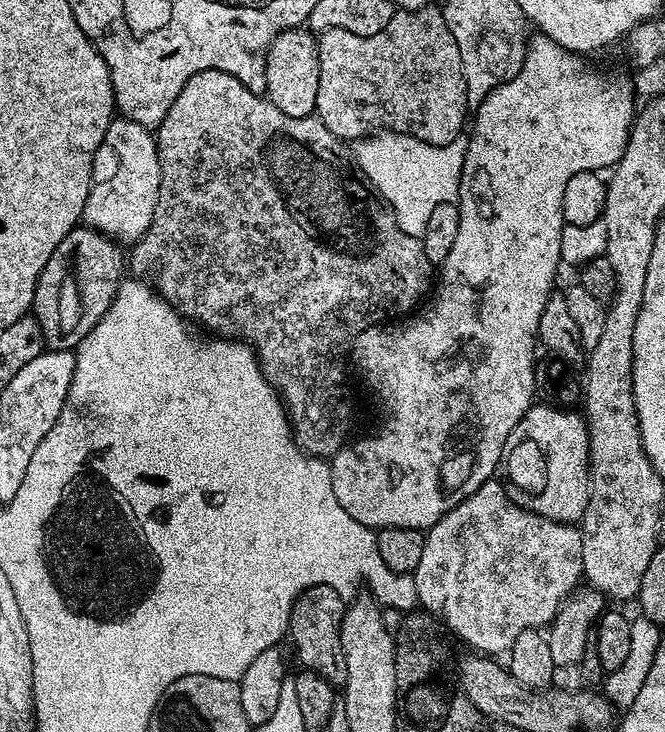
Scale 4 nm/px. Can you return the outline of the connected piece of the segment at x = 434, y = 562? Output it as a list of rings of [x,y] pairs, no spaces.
[[[493,478],[487,480],[482,486],[478,486],[478,490],[474,490],[474,494],[470,494],[461,504],[454,506],[454,510],[447,512],[433,528],[427,529],[424,545],[422,546],[422,558],[418,558],[418,566],[412,576],[419,607],[425,613],[431,614],[443,621],[447,629],[449,626],[454,635],[461,636],[472,647],[469,649],[475,650],[480,654],[496,654],[492,652],[507,653],[514,646],[515,639],[523,631],[528,629],[540,630],[545,626],[551,625],[552,621],[556,619],[556,611],[559,610],[560,605],[564,603],[565,598],[571,592],[577,591],[579,584],[576,583],[582,580],[584,576],[580,528],[576,524],[563,524],[557,520],[542,518],[538,514],[534,514],[530,510],[518,506],[508,496],[508,488],[501,481],[500,485],[498,480]]]

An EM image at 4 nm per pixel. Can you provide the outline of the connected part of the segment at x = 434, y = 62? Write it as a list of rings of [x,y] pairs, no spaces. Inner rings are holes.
[[[439,7],[420,8],[416,12],[398,10],[390,18],[390,22],[386,22],[386,26],[382,30],[378,30],[378,34],[370,34],[369,36],[350,34],[350,30],[342,30],[341,28],[327,28],[325,32],[319,33],[316,45],[318,46],[318,98],[316,99],[315,115],[319,116],[326,126],[326,130],[339,136],[341,140],[356,142],[369,135],[373,130],[401,132],[427,144],[449,144],[461,139],[462,133],[460,131],[463,128],[465,131],[466,121],[470,116],[466,74],[462,70],[462,53],[458,50],[458,42],[454,42],[454,34],[450,34],[450,26],[446,26],[446,18]]]

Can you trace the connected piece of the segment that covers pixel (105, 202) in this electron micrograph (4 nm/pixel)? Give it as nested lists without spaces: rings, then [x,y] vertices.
[[[113,118],[104,135],[104,144],[112,147],[117,168],[105,180],[97,179],[86,198],[83,223],[103,236],[131,246],[150,230],[154,206],[158,206],[160,167],[155,135],[138,122]]]

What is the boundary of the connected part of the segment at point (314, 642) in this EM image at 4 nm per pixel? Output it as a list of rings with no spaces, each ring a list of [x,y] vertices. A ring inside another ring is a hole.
[[[313,584],[299,593],[288,613],[287,635],[292,636],[296,656],[307,671],[318,674],[333,686],[346,682],[346,658],[340,653],[340,624],[344,620],[345,597],[326,584]]]

